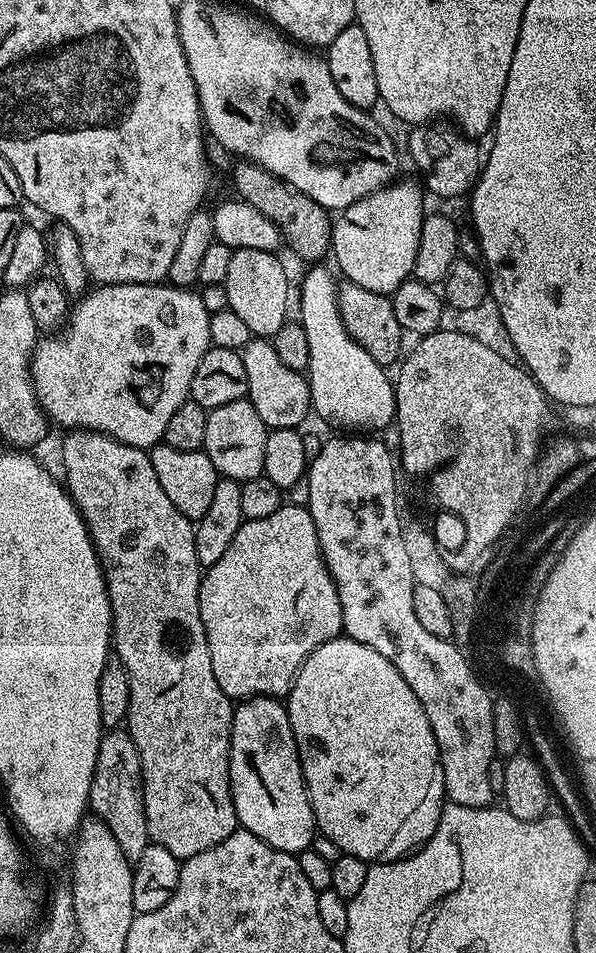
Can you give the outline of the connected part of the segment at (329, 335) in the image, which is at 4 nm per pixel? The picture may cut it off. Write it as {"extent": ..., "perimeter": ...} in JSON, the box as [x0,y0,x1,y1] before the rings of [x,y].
{"extent":[298,266,396,434],"perimeter":[[[322,266],[309,267],[309,272],[305,274],[304,281],[300,284],[300,316],[298,316],[298,322],[306,330],[306,338],[310,341],[310,362],[308,363],[306,379],[308,382],[308,389],[312,395],[311,411],[315,413],[315,415],[317,412],[326,423],[333,424],[333,426],[336,427],[336,430],[344,430],[340,428],[353,428],[351,431],[356,434],[376,434],[378,433],[376,431],[378,431],[379,428],[384,428],[387,424],[389,427],[396,419],[396,389],[390,376],[387,376],[388,372],[386,371],[386,368],[376,362],[344,328],[342,314],[339,312],[338,281],[336,282],[335,278],[332,277],[326,269],[320,267]]]}

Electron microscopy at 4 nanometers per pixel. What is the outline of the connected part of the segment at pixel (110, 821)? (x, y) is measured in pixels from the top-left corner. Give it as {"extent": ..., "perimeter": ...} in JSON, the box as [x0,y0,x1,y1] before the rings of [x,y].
{"extent":[88,730,150,862],"perimeter":[[[108,730],[101,736],[96,773],[92,779],[88,802],[95,819],[110,826],[110,834],[114,834],[118,846],[122,846],[122,854],[126,854],[126,858],[133,862],[139,860],[150,841],[146,826],[142,762],[127,731]]]}

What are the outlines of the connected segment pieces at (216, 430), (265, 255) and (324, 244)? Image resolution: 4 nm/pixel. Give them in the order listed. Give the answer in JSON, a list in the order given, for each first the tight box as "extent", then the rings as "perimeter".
[{"extent":[203,398,270,481],"perimeter":[[[246,398],[238,402],[226,402],[226,406],[218,406],[209,411],[206,418],[206,438],[203,451],[207,452],[210,462],[214,462],[216,471],[226,480],[245,481],[264,475],[264,459],[266,458],[266,438],[270,429],[258,418],[258,410]]]},{"extent":[224,249,289,338],"perimeter":[[[235,249],[230,258],[230,270],[224,279],[228,307],[246,326],[250,326],[253,337],[271,338],[289,319],[288,316],[288,272],[279,255],[262,250]]]},{"extent":[232,161,333,264],"perimeter":[[[237,161],[232,172],[235,195],[249,202],[256,210],[266,214],[280,229],[285,245],[308,264],[317,263],[324,254],[329,253],[332,239],[333,221],[329,211],[320,203],[314,202],[294,186],[270,174],[251,161]]]}]

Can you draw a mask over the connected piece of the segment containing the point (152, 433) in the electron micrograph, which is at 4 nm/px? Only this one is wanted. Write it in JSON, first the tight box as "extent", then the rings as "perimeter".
{"extent":[32,282,213,450],"perimeter":[[[161,282],[158,284],[105,284],[103,286],[93,287],[87,294],[79,297],[79,299],[75,301],[74,307],[71,309],[68,323],[65,324],[59,332],[45,335],[43,339],[37,343],[35,353],[32,357],[32,384],[36,387],[36,397],[42,406],[42,410],[48,415],[48,419],[53,425],[61,424],[61,426],[64,427],[64,430],[85,428],[88,432],[104,432],[110,438],[114,438],[126,446],[151,450],[163,441],[166,425],[170,422],[174,410],[178,410],[178,406],[182,406],[184,401],[189,399],[188,391],[190,390],[190,382],[194,378],[194,370],[198,370],[198,362],[202,362],[202,354],[206,354],[211,347],[213,347],[213,343],[210,338],[210,314],[206,310],[206,306],[202,306],[202,298],[200,297],[199,291],[193,290],[192,288],[177,288],[175,284],[167,282]]]}

